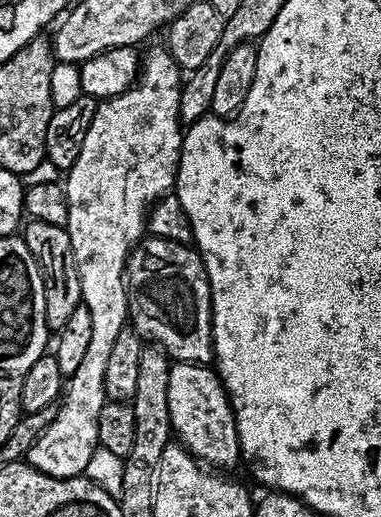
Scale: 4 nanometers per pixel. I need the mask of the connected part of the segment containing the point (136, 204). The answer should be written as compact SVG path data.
M158 47L147 57L145 54L138 80L120 95L107 97L99 104L92 127L88 127L88 135L84 135L80 156L65 174L64 188L68 199L65 226L72 239L72 255L80 275L82 304L88 307L88 315L92 315L92 336L80 367L76 367L74 374L68 378L56 419L52 419L44 435L40 435L40 439L36 439L36 443L26 452L25 460L32 467L44 471L44 475L83 476L88 459L92 459L92 451L99 448L96 419L100 419L100 407L104 407L108 400L105 387L108 355L121 329L128 325L130 308L126 298L126 260L144 236L146 214L150 206L159 197L171 192L178 180L178 160L184 148L184 126L178 120L183 80L183 70L179 69L166 48Z

